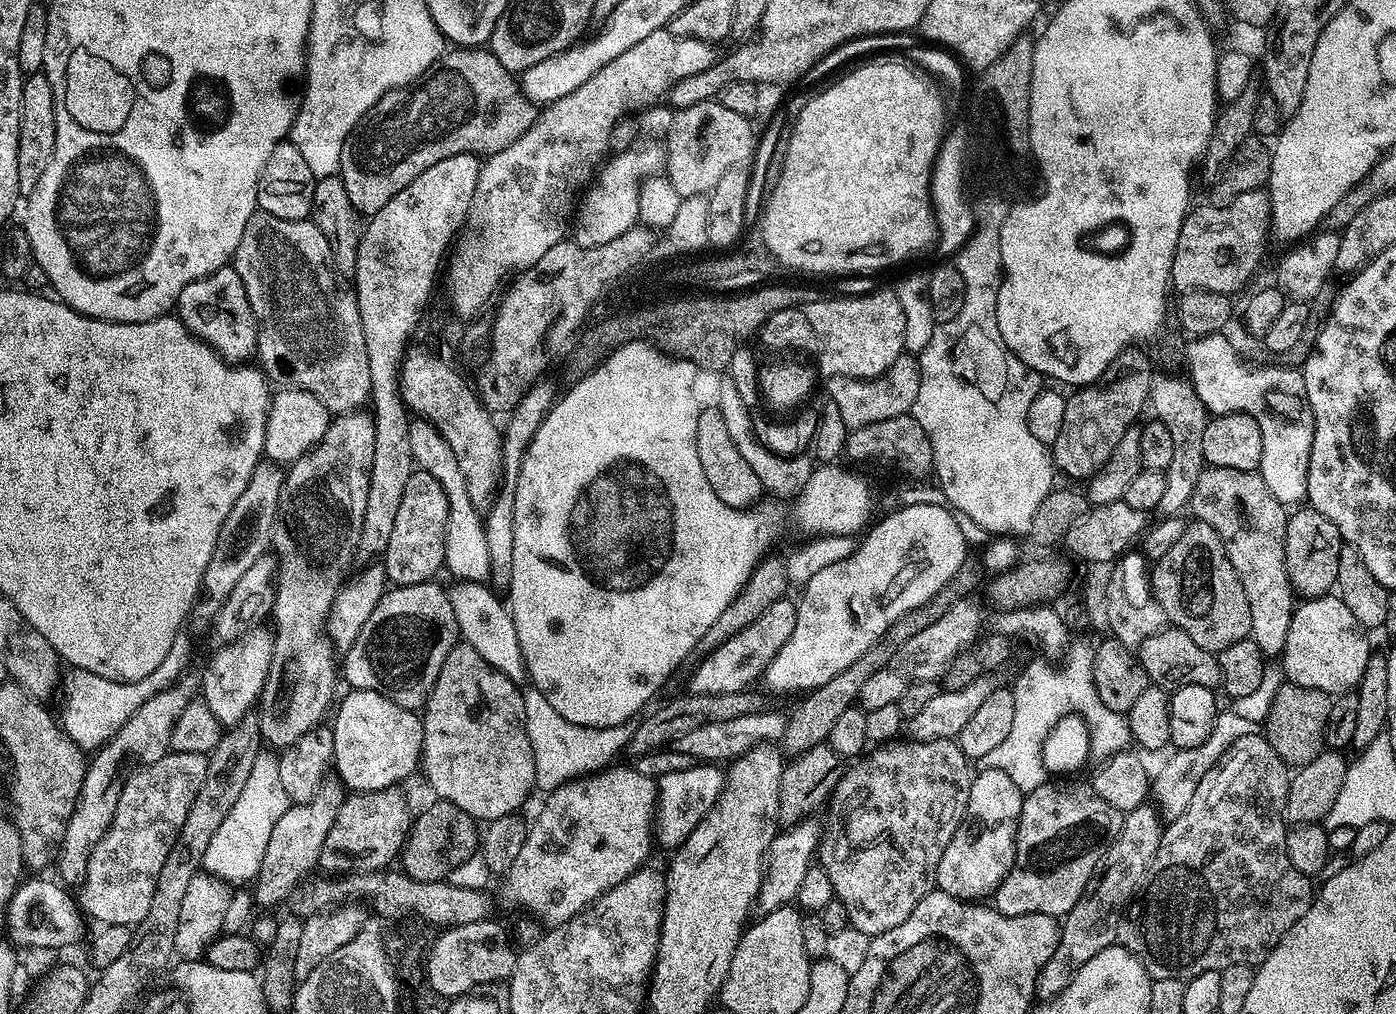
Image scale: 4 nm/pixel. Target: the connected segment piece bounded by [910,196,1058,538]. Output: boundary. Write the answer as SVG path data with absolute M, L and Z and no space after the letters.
M980 196L977 200L976 198L974 200L973 216L975 224L973 226L973 232L970 234L969 240L961 246L959 252L954 256L956 269L958 270L958 274L962 274L962 282L964 283L962 310L958 310L958 314L954 314L954 318L950 318L950 322L937 324L934 334L930 334L930 342L926 342L926 350L918 353L920 385L918 386L918 398L914 398L914 406L910 415L918 422L918 426L922 426L922 430L926 430L926 438L930 438L930 442L932 443L932 449L934 450L934 462L932 466L935 479L940 479L940 488L944 491L945 496L943 499L965 521L968 519L970 523L977 524L980 528L985 528L986 531L990 532L988 534L1011 534L1013 537L1020 538L1020 536L1023 537L1030 530L1030 518L1034 518L1034 510L1038 510L1042 498L1046 498L1046 494L1052 492L1054 487L1054 481L1052 479L1058 476L1058 472L1053 465L1049 445L1038 442L1038 438L1034 438L1034 434L1030 434L1030 426L1028 425L1030 402L1034 402L1036 393L1041 391L1042 377L1039 372L1034 372L1031 368L1025 366L1008 349L1006 342L1002 342L1002 330L998 330L998 318L996 317L996 311L998 310L998 290L1000 289L1001 282L1004 281L1004 267L1002 266L1002 222L1006 222L1006 214L1009 207L1009 201L1007 199L1004 201L1000 196Z

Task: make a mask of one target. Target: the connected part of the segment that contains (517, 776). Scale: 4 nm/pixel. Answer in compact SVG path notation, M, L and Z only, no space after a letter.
M458 642L446 654L442 670L428 695L422 709L424 721L424 751L422 772L439 799L458 806L477 822L487 822L519 813L524 799L536 788L534 750L526 734L524 719L526 706L521 685L515 684L506 674L494 670L474 646Z

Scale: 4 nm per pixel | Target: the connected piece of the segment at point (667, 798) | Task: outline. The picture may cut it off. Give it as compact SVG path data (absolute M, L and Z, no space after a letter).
M696 762L690 770L678 770L674 774L666 774L659 777L658 780L658 805L655 809L654 836L657 841L660 840L668 847L668 850L675 850L680 847L680 843L684 841L694 830L694 826L698 826L698 822L702 822L702 818L706 818L706 814L714 806L714 802L720 796L720 791L724 788L724 778L726 772L723 767L717 766L712 762Z

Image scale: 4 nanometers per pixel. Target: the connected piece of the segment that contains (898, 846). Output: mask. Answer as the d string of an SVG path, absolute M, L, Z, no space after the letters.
M931 740L925 744L919 742L900 743L894 742L883 750L876 750L869 764L860 764L857 768L852 768L849 772L845 771L841 775L840 782L830 797L832 817L829 818L828 824L826 820L826 827L823 829L818 849L818 863L830 874L830 882L834 882L836 899L842 902L842 906L846 906L849 925L862 930L862 934L871 937L882 934L886 930L894 930L894 926L906 922L906 918L910 918L910 910L914 910L914 906L918 906L918 902L922 902L922 898L926 898L926 894L934 891L938 862L942 862L942 854L946 850L946 846L950 846L950 838L954 838L954 830L958 830L958 826L968 815L968 803L970 802L970 786L974 768L968 757L962 754L956 740Z

